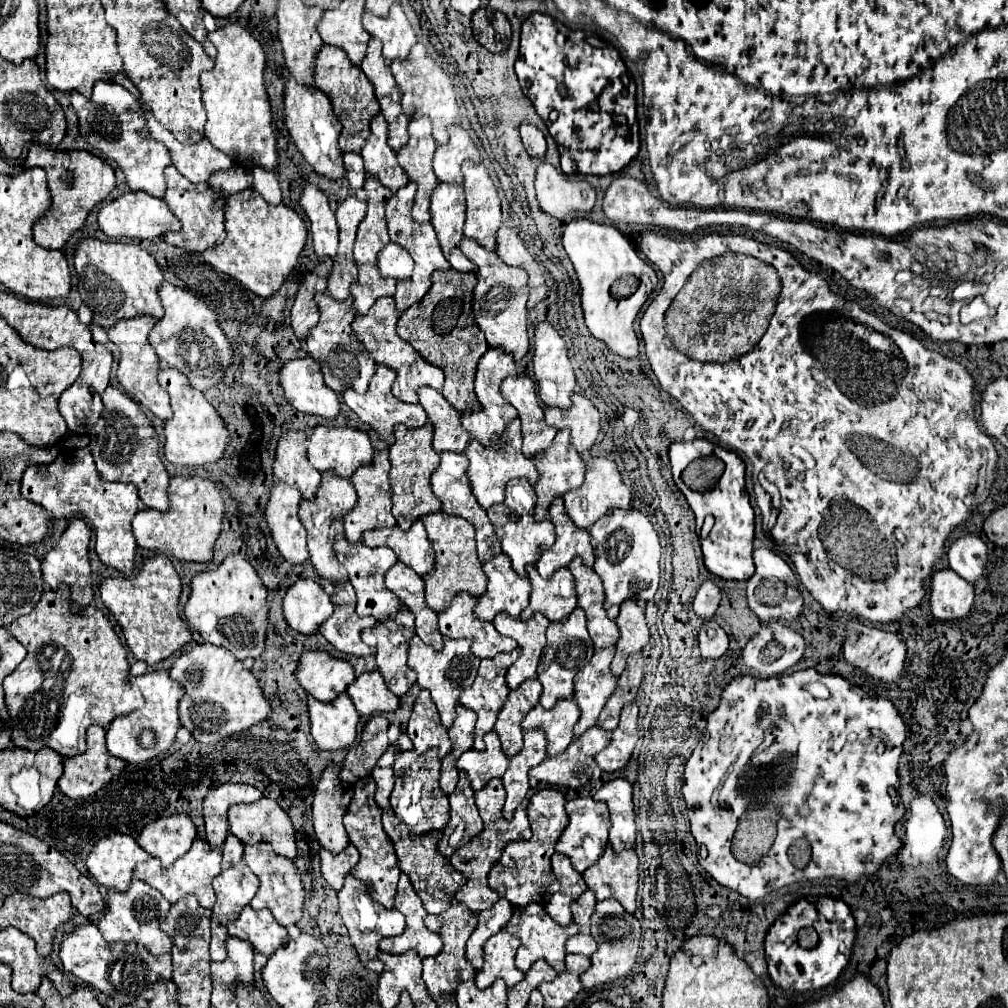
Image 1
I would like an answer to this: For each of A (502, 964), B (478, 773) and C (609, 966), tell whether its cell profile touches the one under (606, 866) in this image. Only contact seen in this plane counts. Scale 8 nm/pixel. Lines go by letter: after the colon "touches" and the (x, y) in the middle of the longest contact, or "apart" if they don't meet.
A: apart
B: apart
C: touches (618, 902)

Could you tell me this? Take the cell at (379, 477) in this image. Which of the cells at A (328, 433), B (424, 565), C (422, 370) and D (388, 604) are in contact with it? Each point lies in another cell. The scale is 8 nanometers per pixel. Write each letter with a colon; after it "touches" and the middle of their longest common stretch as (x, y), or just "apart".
A: touches (363, 464)
B: touches (376, 528)
C: apart
D: touches (346, 537)

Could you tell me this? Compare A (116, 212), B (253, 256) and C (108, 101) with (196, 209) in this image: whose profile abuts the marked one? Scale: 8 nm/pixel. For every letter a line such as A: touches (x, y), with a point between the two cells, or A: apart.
A: touches (174, 216)
B: touches (224, 230)
C: touches (165, 179)

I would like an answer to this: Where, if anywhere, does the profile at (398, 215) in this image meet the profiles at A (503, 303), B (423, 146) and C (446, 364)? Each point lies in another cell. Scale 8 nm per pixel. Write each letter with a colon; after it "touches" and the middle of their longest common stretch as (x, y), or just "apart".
A: apart
B: touches (413, 204)
C: touches (428, 289)

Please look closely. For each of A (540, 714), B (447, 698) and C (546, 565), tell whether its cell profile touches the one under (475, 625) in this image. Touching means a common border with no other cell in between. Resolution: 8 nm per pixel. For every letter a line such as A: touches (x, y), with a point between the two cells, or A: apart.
A: apart
B: touches (465, 639)
C: apart

